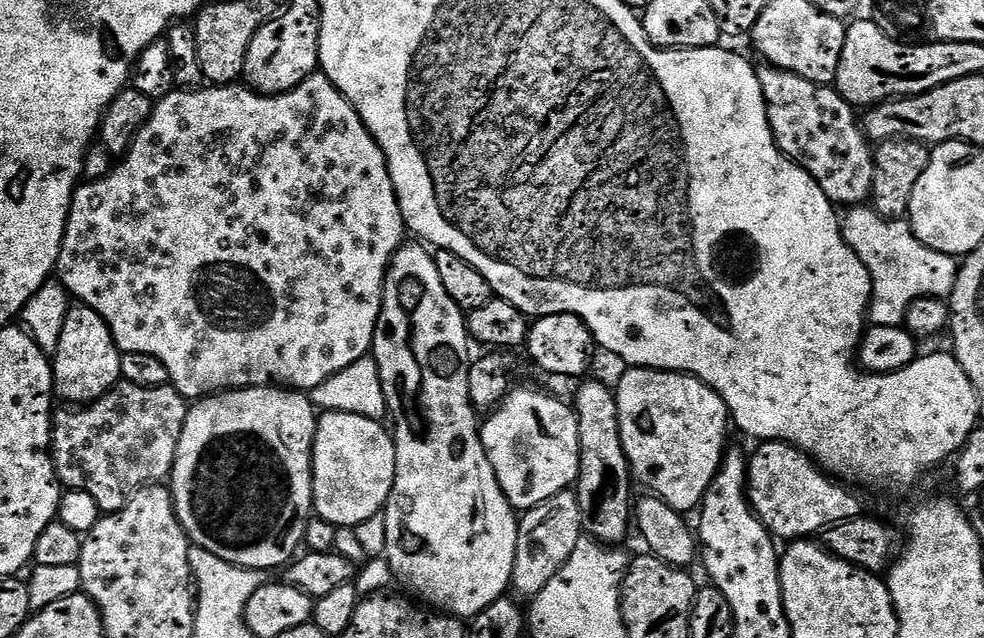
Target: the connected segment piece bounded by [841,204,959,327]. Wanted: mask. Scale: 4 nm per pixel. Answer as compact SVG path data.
M853 205L841 221L843 238L848 246L862 259L872 278L872 300L869 304L869 321L872 324L901 327L905 323L906 314L910 306L918 299L940 298L947 299L953 290L956 275L959 272L957 259L931 250L924 243L919 242L913 233L912 225L902 218L892 218L880 215L869 205Z

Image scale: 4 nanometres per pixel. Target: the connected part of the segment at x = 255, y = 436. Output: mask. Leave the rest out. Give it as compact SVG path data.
M279 386L266 388L233 388L203 397L189 407L188 417L182 426L182 438L178 442L178 454L172 467L170 487L172 500L176 503L176 513L184 532L195 547L210 550L226 562L236 564L239 568L283 569L301 551L306 526L314 515L312 507L312 447L316 437L318 409L303 391L289 390Z

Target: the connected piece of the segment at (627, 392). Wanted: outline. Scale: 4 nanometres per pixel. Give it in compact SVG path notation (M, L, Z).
M633 367L627 371L620 385L615 385L614 391L618 402L622 446L626 450L628 465L632 468L633 481L662 502L674 506L674 510L681 514L695 513L710 482L714 482L730 444L730 413L726 402L708 384L704 384L697 376L689 376L687 372L662 372L658 368Z

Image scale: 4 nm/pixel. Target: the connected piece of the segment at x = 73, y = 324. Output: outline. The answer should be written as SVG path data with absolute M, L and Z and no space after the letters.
M79 302L73 303L66 314L66 322L62 326L62 338L58 338L58 346L52 361L52 386L57 397L60 396L72 406L93 404L95 400L102 399L108 391L121 383L120 357L122 353L114 342L110 326L90 306Z

